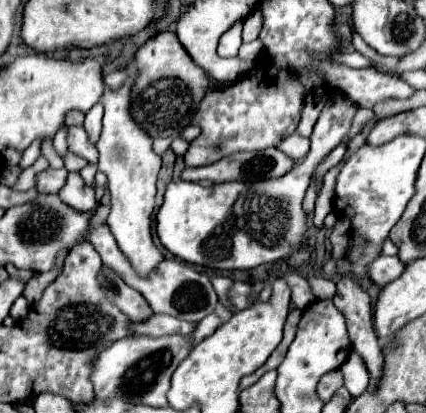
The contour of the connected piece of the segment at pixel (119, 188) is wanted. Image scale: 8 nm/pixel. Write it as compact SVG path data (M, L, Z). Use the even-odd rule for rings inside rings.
M125 67L127 79L119 89L105 87L103 93L103 131L97 141L99 149L99 171L107 175L107 189L111 193L111 213L107 217L109 229L133 263L133 269L141 275L149 275L153 267L163 259L151 239L151 213L155 209L155 181L161 169L161 155L153 151L153 139L131 115L131 87L137 77L137 67Z

